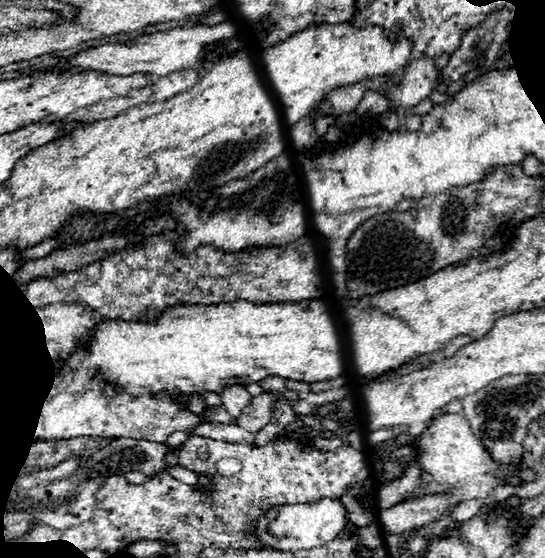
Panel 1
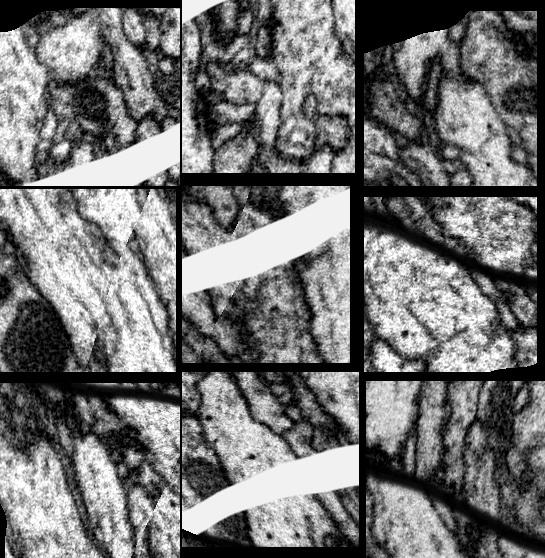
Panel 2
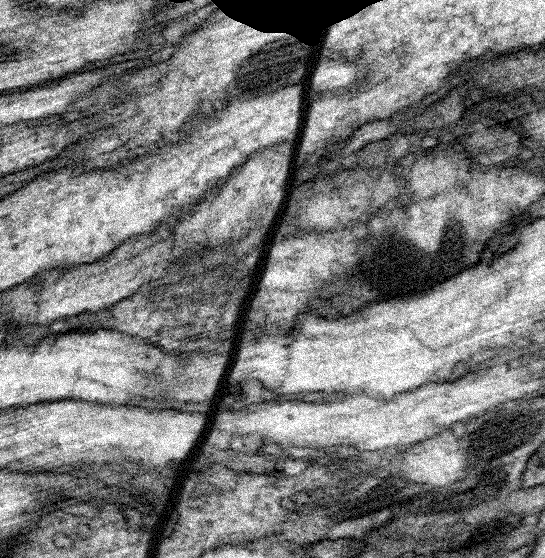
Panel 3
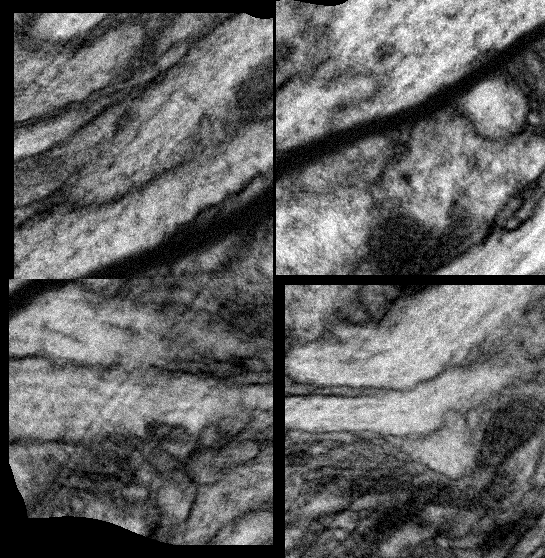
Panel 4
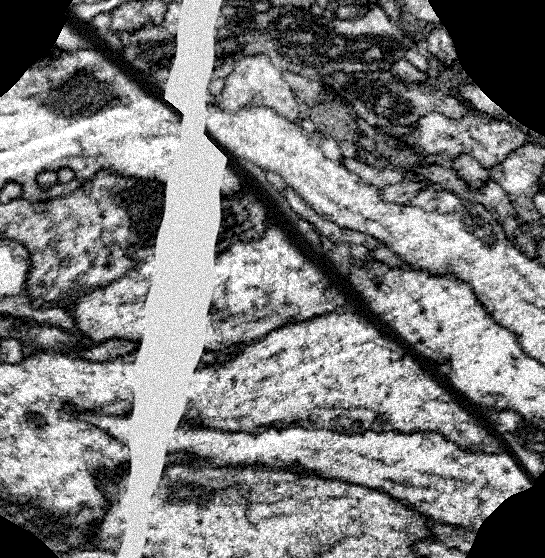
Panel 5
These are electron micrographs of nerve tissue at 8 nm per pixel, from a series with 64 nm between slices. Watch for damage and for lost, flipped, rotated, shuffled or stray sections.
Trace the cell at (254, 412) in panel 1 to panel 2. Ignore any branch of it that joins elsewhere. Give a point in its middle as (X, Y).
(239, 86)

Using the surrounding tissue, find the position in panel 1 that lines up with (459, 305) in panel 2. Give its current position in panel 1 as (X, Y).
(42, 214)

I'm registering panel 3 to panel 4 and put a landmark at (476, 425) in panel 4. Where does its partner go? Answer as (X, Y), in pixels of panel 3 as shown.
(461, 435)

